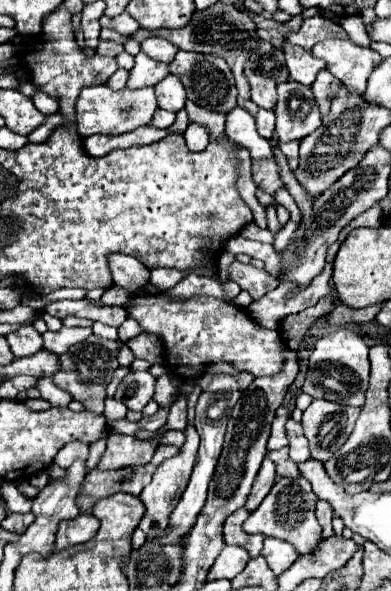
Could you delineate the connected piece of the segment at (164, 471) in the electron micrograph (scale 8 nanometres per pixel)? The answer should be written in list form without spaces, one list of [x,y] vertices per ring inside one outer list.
[[[189,424],[189,426],[185,428],[185,444],[181,446],[179,454],[173,456],[173,458],[167,458],[165,462],[161,462],[159,468],[155,470],[155,474],[153,474],[151,484],[147,484],[147,486],[143,488],[143,492],[139,494],[141,502],[143,502],[145,508],[147,508],[145,516],[141,518],[139,528],[141,528],[149,538],[153,538],[153,536],[165,532],[165,528],[169,526],[169,516],[171,516],[171,512],[173,512],[177,500],[181,498],[183,490],[187,488],[187,482],[189,482],[189,476],[191,476],[191,470],[193,470],[193,464],[195,464],[197,448],[199,448],[199,434],[197,434],[195,426]]]

